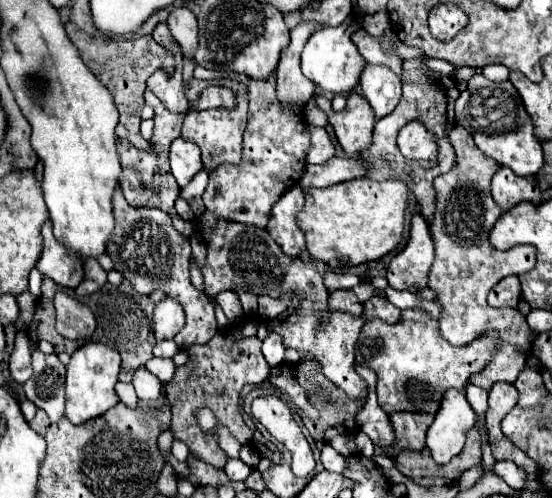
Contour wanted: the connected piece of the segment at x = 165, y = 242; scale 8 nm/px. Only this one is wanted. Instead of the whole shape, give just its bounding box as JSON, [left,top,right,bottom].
[106,187,218,351]

